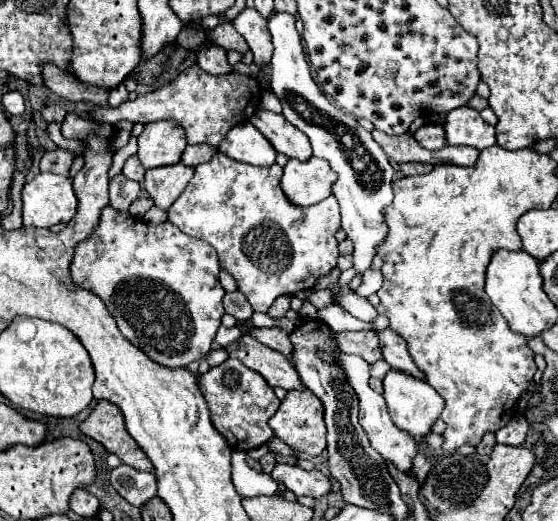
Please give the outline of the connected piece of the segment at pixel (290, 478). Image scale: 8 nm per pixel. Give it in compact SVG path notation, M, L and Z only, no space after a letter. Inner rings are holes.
M277 463L273 469L273 479L277 483L283 483L285 489L293 491L297 497L309 495L309 497L321 497L327 495L331 491L331 483L329 479L321 473L321 471L305 471L297 465L289 465L289 463Z

